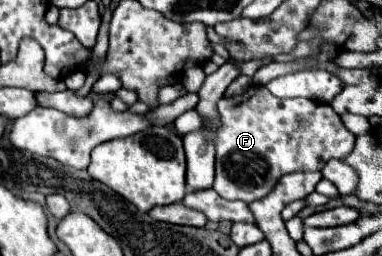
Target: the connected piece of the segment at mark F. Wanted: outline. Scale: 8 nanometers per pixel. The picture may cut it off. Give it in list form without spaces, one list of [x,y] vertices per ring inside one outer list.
[[[251,85],[243,95],[221,99],[217,103],[221,115],[221,129],[215,137],[215,183],[213,189],[223,199],[241,199],[251,203],[263,199],[283,175],[297,171],[321,171],[333,157],[347,157],[355,145],[355,135],[347,131],[341,117],[329,103],[315,103],[313,99],[279,99],[267,91],[265,85]]]

